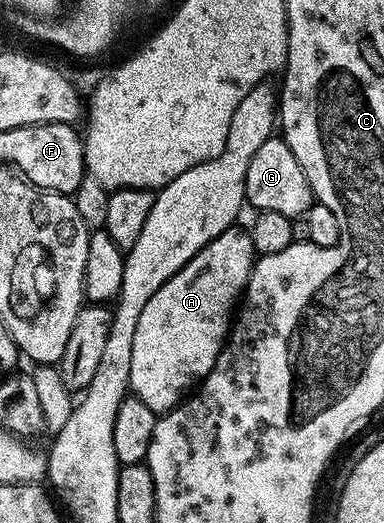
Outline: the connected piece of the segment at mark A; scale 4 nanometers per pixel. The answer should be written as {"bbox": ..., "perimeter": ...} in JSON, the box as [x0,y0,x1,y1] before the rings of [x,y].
{"bbox":[129,227,256,415],"perimeter":[[[231,227],[212,239],[172,279],[144,303],[140,323],[136,323],[136,339],[132,339],[132,375],[129,392],[159,415],[173,409],[187,396],[186,388],[197,386],[212,371],[226,338],[230,335],[236,306],[246,292],[250,272],[254,270],[256,254],[249,232]]]}

